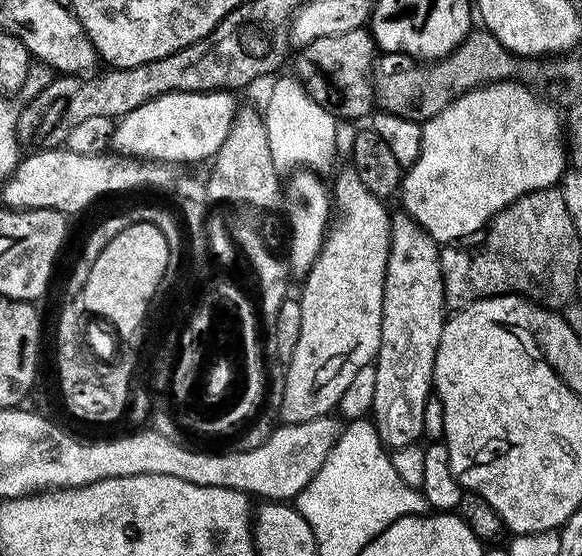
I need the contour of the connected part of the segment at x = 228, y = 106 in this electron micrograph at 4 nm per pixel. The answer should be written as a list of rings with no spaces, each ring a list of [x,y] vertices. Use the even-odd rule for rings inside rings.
[[[225,90],[168,92],[157,96],[116,121],[110,149],[120,156],[177,163],[180,166],[197,164],[205,159],[208,161],[217,154],[224,142],[227,124],[221,121],[221,112],[226,112],[229,118],[235,117],[239,109],[236,98],[236,95]]]

